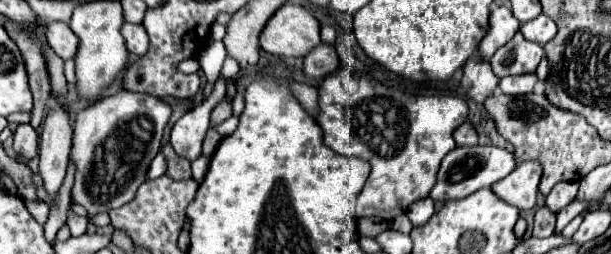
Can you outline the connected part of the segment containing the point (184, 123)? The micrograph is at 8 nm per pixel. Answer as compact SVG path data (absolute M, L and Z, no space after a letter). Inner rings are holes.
M219 80L215 84L215 94L211 96L211 100L201 102L193 110L189 110L183 118L177 120L177 124L171 130L171 146L177 152L177 156L189 162L201 156L201 142L209 128L209 114L217 106L217 102L225 96L225 90L227 82Z

